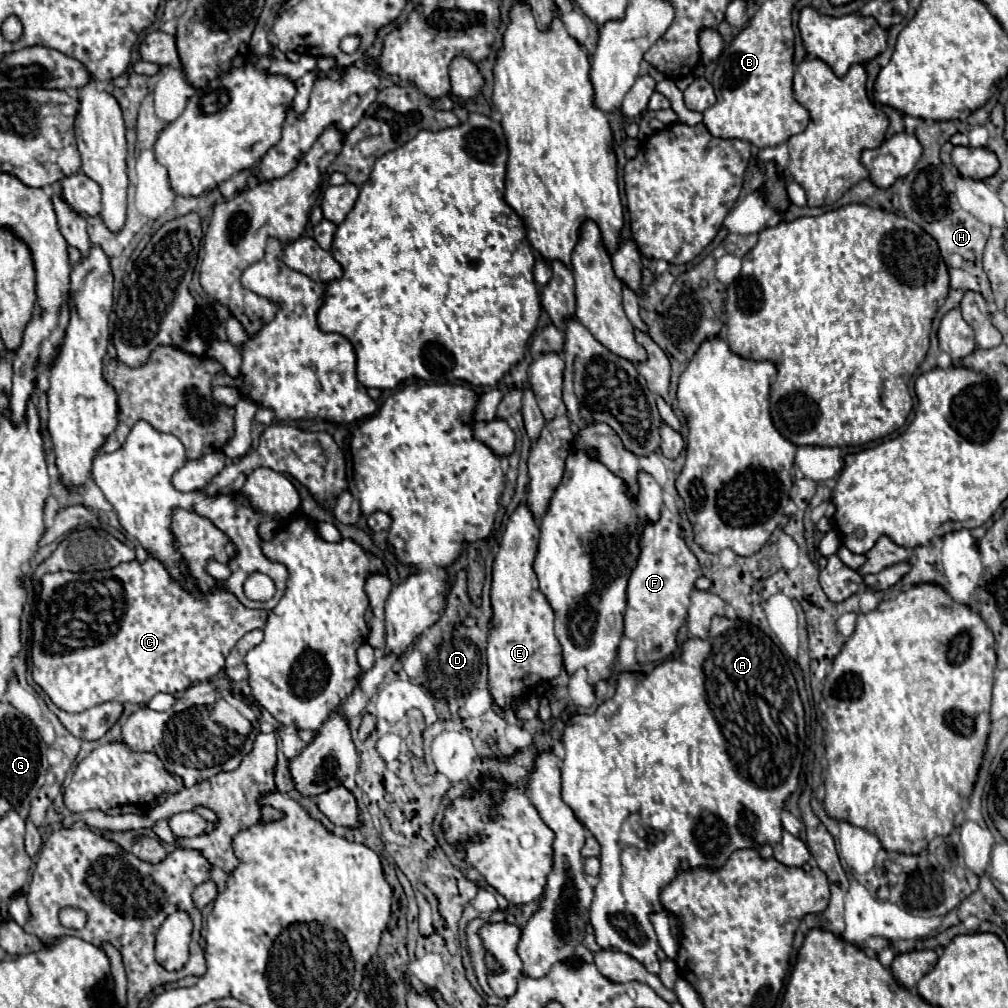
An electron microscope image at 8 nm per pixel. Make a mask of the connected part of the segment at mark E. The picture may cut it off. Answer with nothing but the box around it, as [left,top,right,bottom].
[488,507,562,709]

